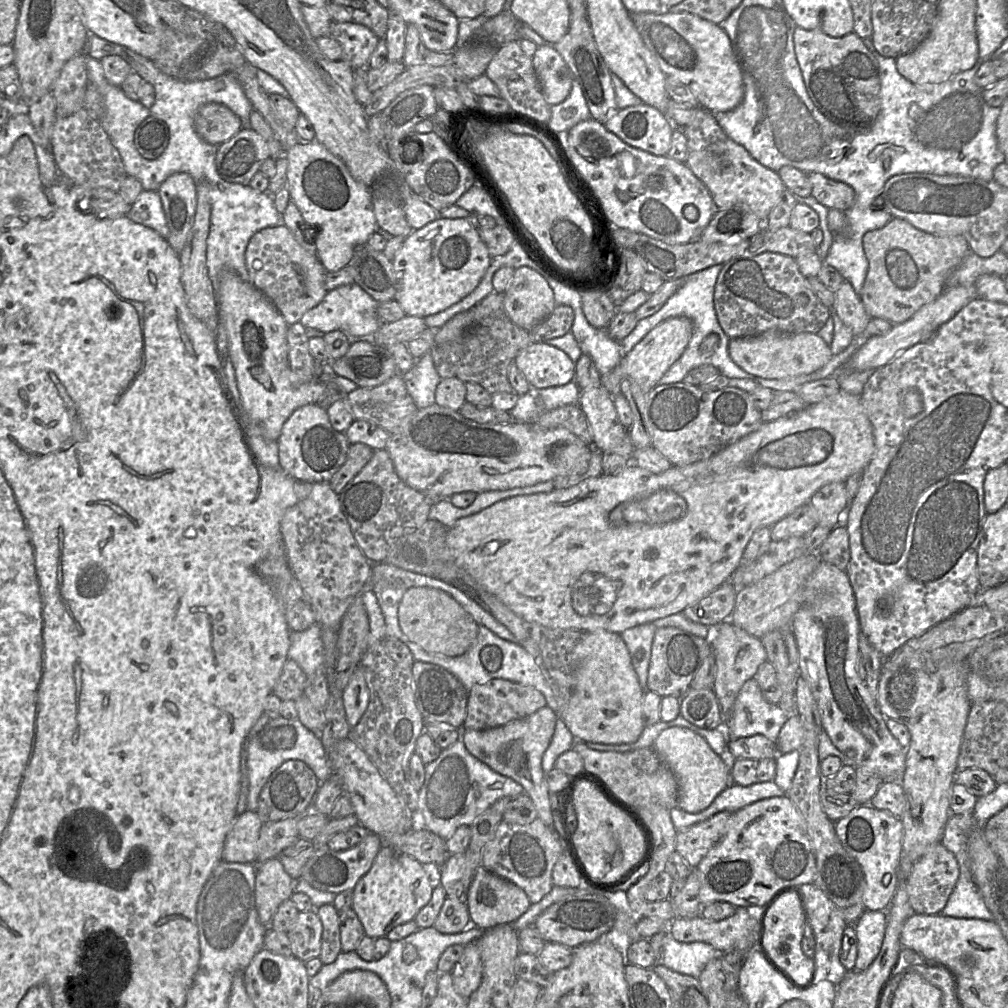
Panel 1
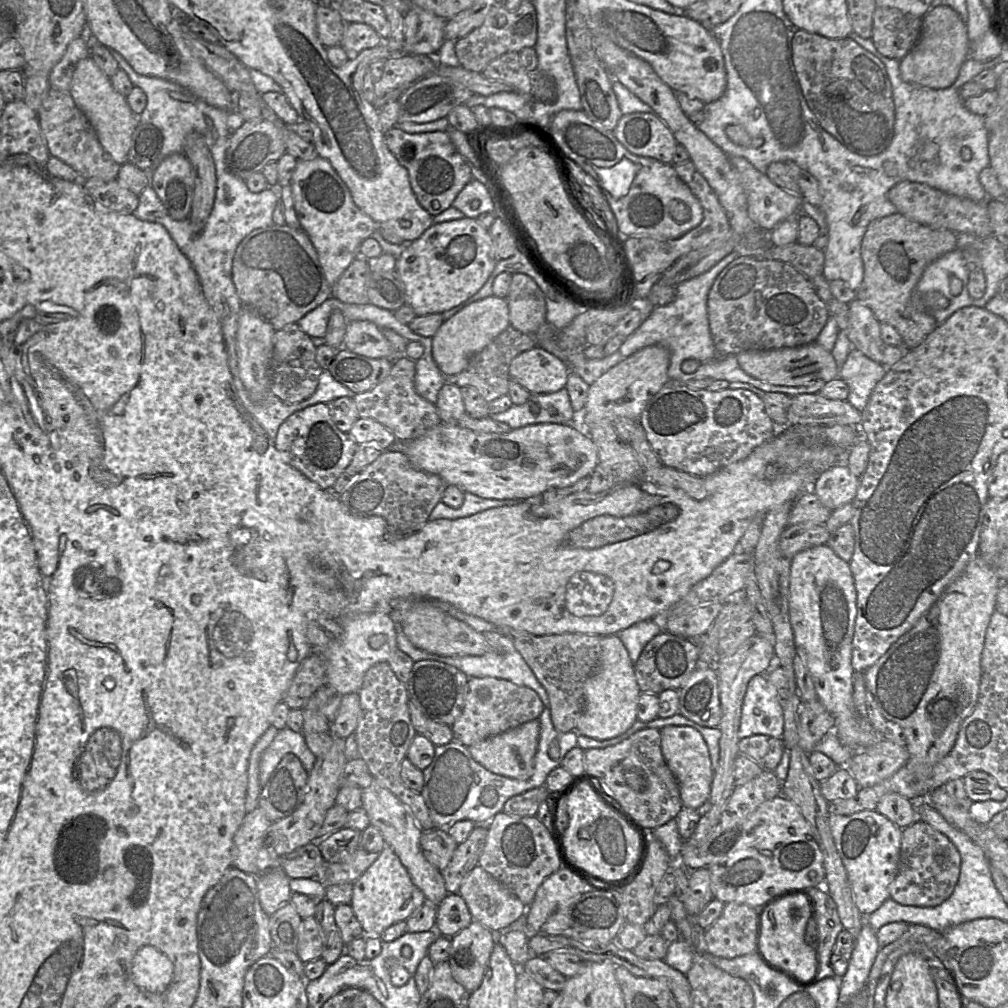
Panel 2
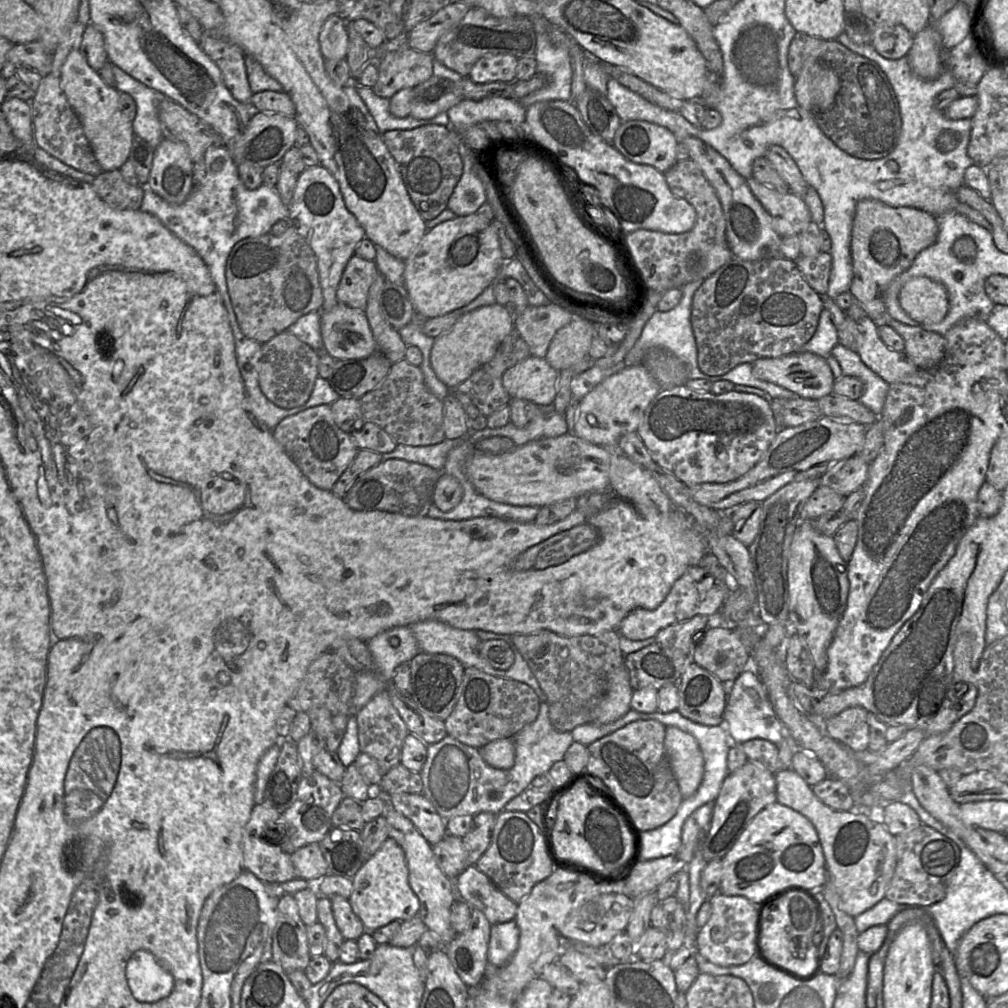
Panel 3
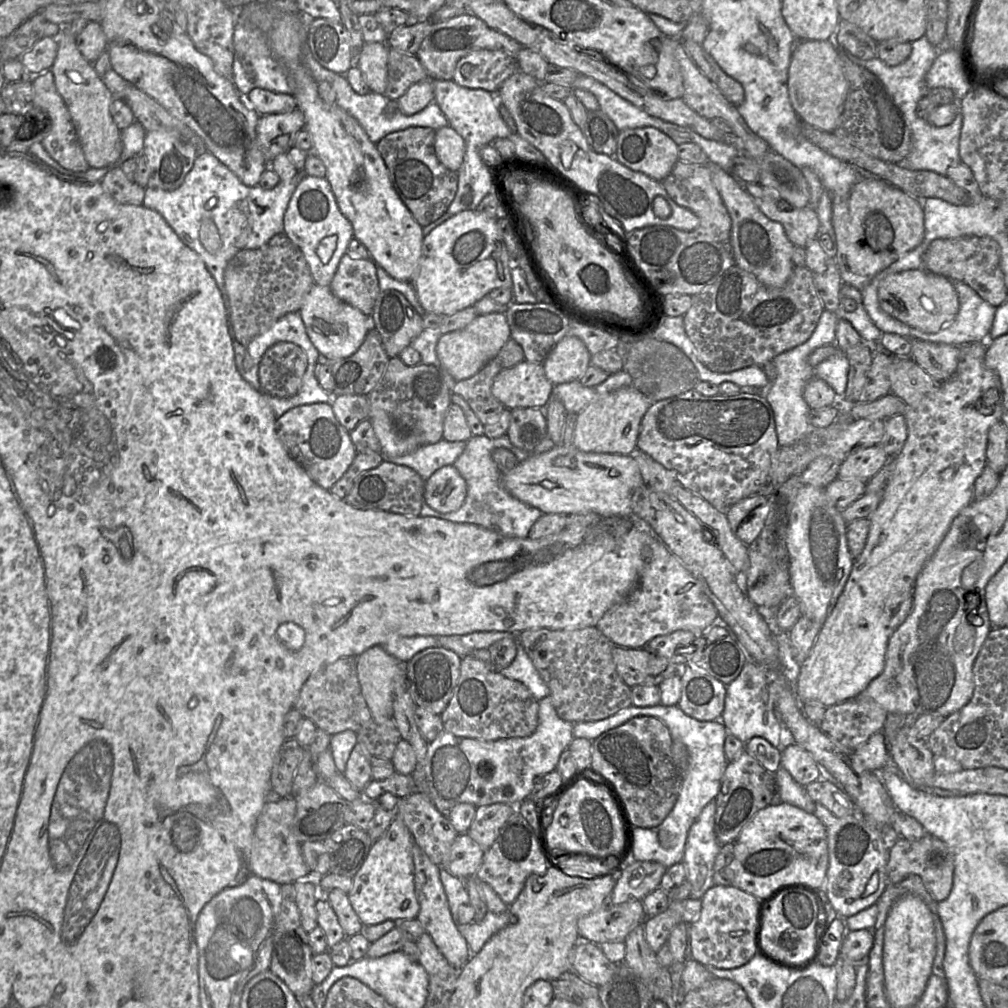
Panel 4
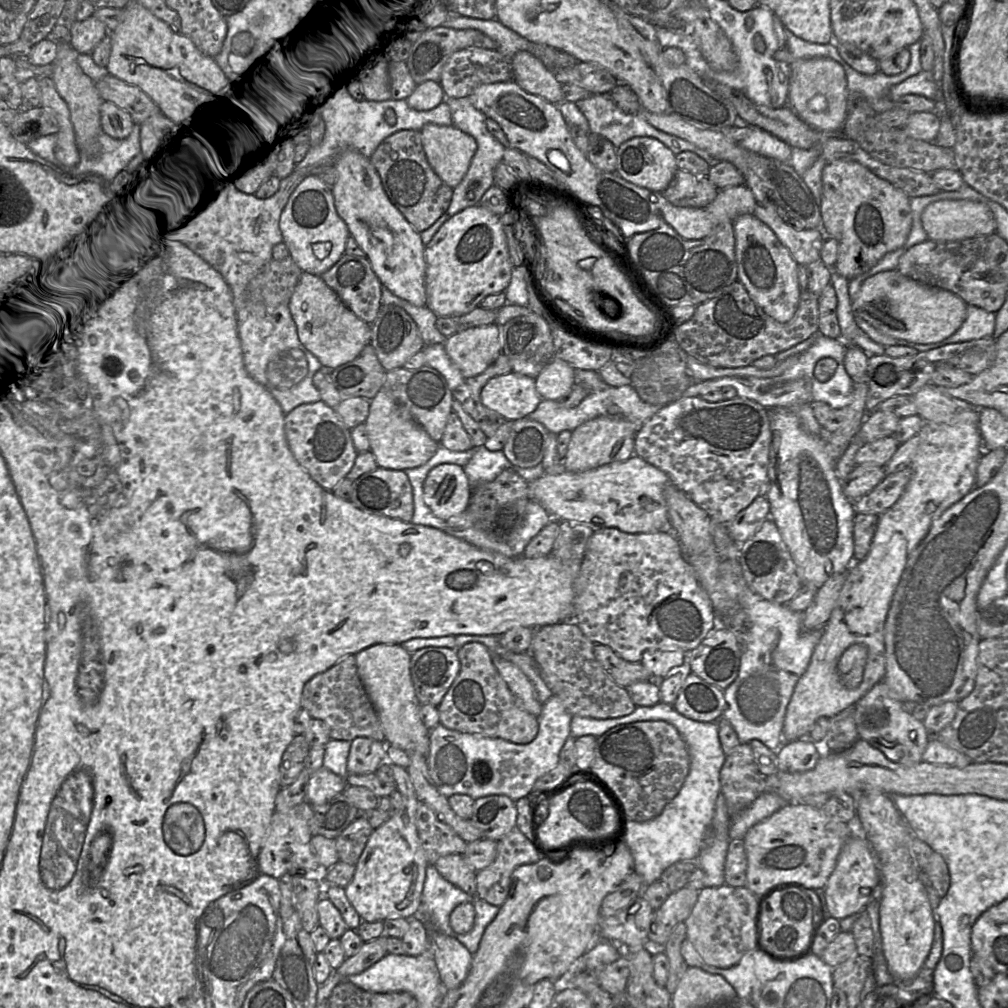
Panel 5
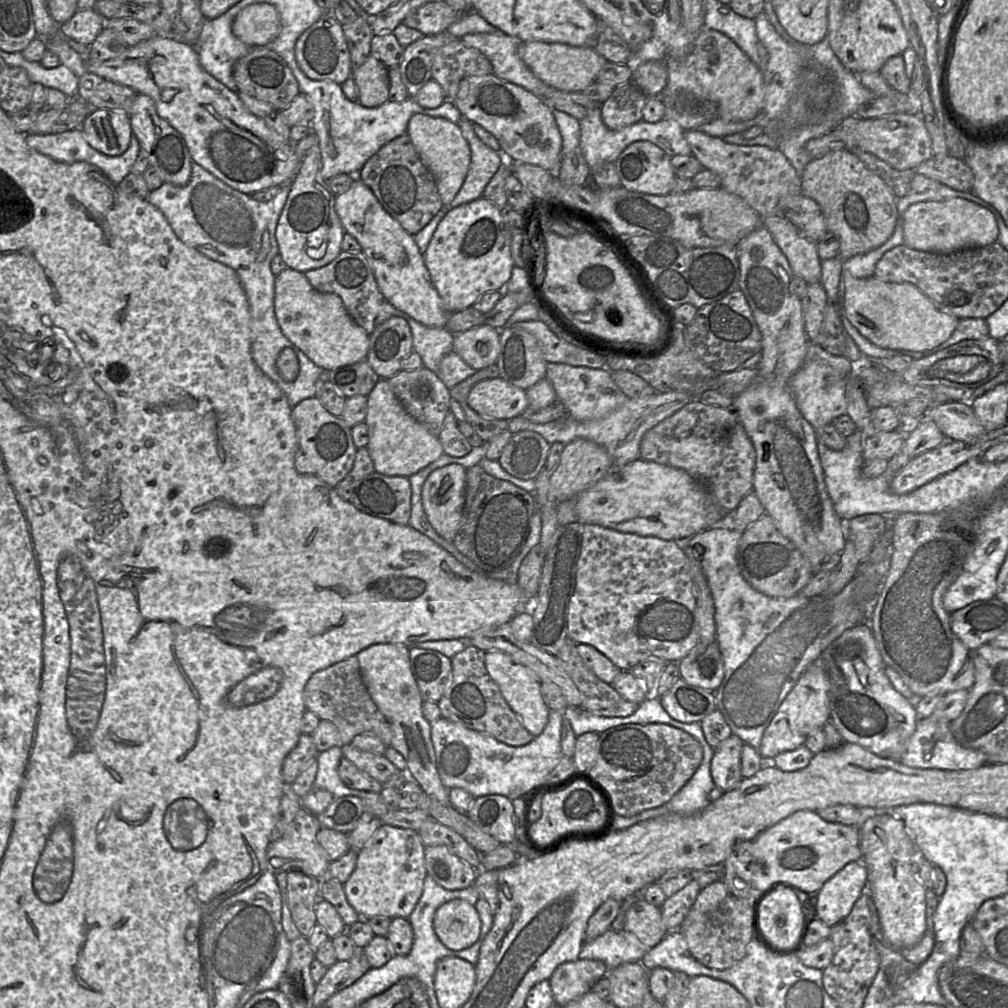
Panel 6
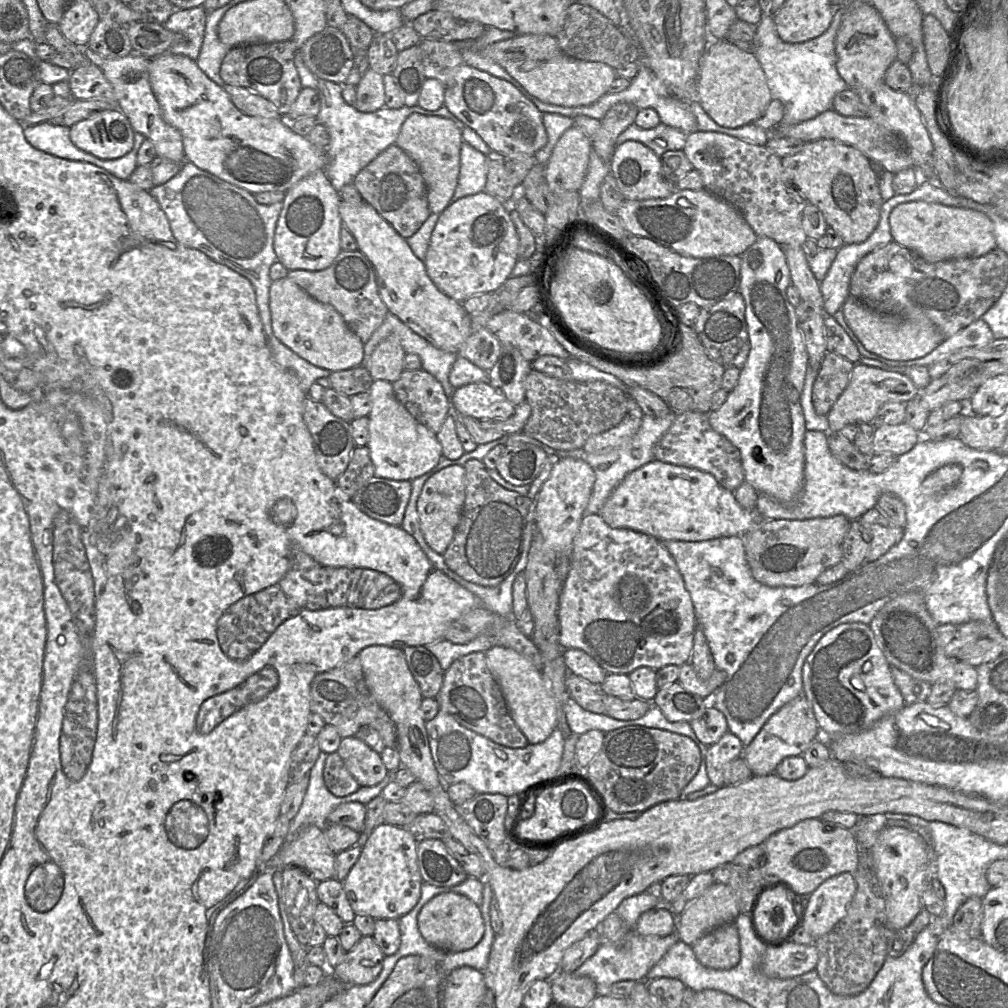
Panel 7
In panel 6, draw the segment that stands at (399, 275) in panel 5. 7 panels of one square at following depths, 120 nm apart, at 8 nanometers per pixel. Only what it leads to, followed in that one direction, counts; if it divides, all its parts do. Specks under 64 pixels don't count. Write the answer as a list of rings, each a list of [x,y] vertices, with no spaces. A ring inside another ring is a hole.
[[[357,175],[350,189],[336,196],[335,210],[345,232],[353,236],[361,246],[361,252],[366,256],[373,270],[384,299],[425,326],[446,327],[449,315],[454,312],[448,312],[445,309],[425,266],[423,254],[419,251],[413,236],[386,212],[371,189],[359,180]]]

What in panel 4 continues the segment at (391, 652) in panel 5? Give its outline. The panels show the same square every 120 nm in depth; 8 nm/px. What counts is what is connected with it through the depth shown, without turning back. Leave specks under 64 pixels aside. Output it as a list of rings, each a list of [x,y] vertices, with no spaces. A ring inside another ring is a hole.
[[[373,646],[356,657],[357,677],[372,720],[378,724],[393,719],[393,698],[396,686],[406,685],[406,663],[386,652],[382,646]]]

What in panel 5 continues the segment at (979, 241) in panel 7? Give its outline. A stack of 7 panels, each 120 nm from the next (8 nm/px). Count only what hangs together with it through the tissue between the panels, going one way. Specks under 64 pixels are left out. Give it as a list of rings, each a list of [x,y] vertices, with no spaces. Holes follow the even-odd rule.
[[[941,200],[930,203],[921,214],[929,240],[957,241],[996,232],[990,208],[971,200]]]

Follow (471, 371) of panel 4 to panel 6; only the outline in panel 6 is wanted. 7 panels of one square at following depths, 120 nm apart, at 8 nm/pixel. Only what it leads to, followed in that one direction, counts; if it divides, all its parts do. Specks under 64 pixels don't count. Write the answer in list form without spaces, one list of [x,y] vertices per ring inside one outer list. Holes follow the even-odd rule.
[[[482,324],[454,334],[453,351],[476,371],[495,364],[500,353],[500,329]]]

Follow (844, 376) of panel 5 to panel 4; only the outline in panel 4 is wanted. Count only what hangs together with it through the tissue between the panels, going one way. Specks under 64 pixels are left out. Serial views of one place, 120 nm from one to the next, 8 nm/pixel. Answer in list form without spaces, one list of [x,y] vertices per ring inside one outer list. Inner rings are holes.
[[[839,349],[832,356],[813,367],[813,376],[827,382],[838,398],[845,393],[848,372],[848,359],[846,354]]]

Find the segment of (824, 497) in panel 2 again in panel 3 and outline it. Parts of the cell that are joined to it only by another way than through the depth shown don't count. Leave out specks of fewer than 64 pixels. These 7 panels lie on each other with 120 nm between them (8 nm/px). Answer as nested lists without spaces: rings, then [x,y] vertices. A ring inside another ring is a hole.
[[[854,455],[837,462],[819,479],[820,486],[832,489],[847,497],[855,490],[863,487],[868,477],[869,463],[860,456]]]

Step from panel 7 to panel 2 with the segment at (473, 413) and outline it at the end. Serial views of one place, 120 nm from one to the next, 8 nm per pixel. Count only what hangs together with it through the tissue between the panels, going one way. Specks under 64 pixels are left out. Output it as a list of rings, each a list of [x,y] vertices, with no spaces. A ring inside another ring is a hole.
[[[536,345],[512,360],[509,375],[531,394],[553,393],[565,388],[569,366]]]

